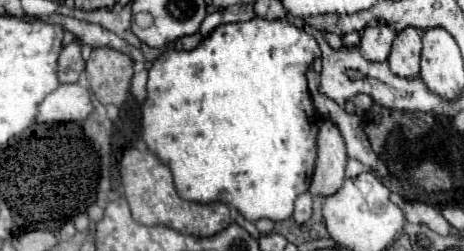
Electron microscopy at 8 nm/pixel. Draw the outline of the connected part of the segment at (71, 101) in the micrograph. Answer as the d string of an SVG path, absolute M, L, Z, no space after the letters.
M78 83L60 85L56 91L46 95L38 105L36 123L66 123L82 121L92 111L90 91Z

